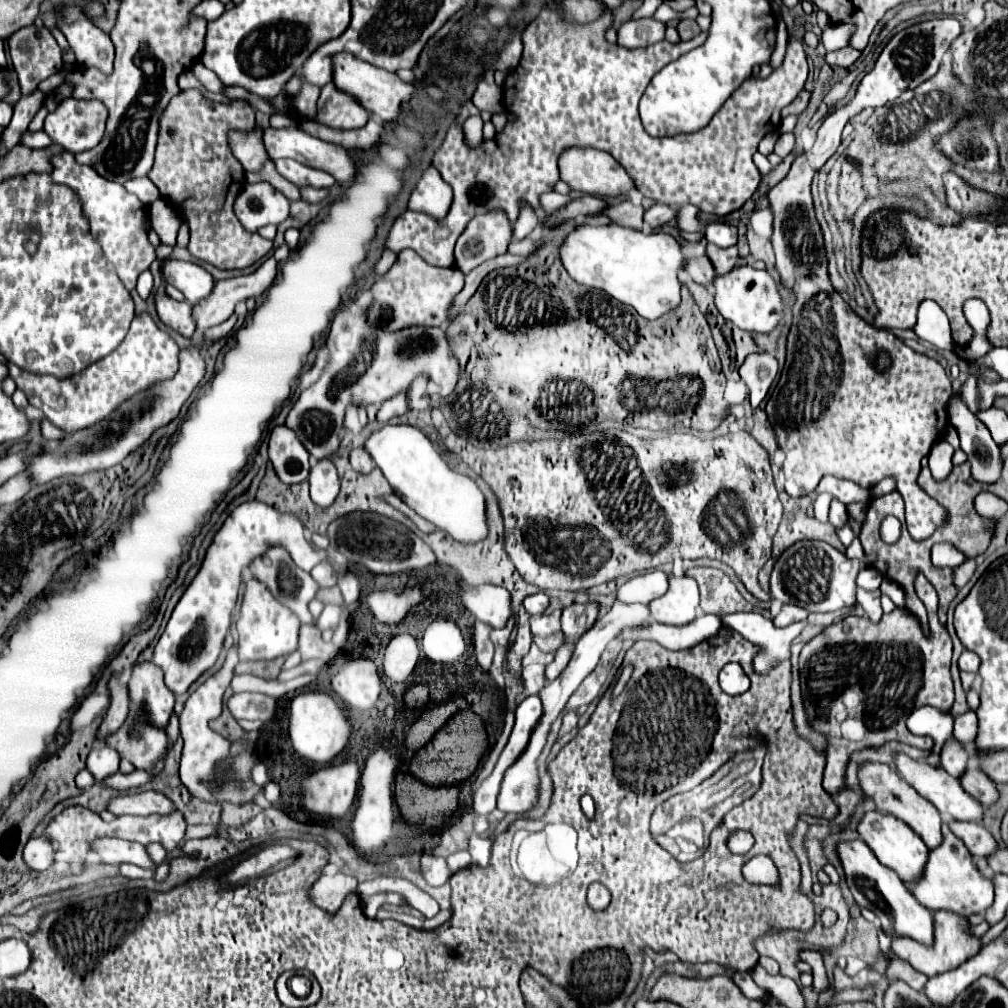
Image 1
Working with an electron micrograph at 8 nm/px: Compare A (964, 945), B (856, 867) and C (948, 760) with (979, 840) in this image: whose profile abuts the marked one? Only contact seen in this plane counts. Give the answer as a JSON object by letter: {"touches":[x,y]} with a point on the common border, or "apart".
{"A":"apart","B":"apart","C":"apart"}

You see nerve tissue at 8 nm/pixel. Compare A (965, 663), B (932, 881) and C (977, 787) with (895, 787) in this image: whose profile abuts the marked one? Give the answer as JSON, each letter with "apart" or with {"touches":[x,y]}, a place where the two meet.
{"A":"apart","B":{"touches":[941,835]},"C":"apart"}

